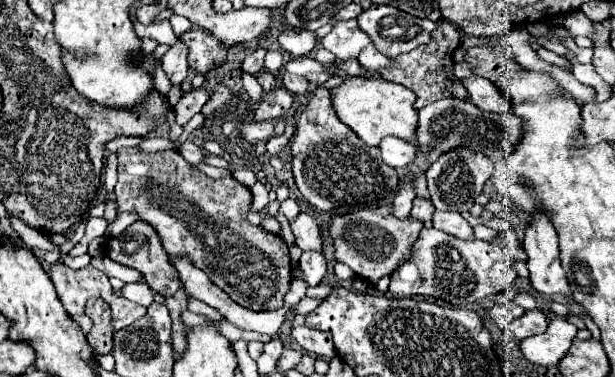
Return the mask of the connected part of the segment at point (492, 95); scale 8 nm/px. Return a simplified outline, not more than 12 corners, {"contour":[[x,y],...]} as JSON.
{"contour":[[463,79],[473,105],[487,113],[511,107],[503,89],[489,79]]}

